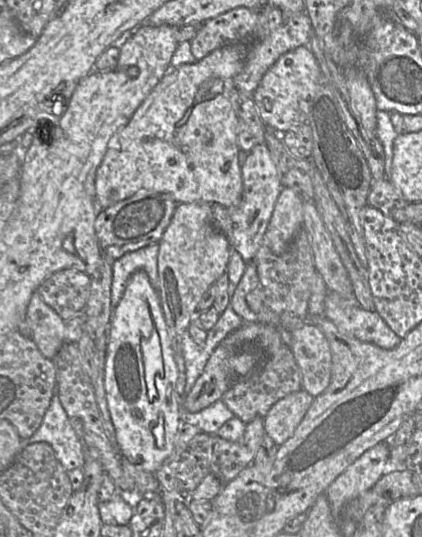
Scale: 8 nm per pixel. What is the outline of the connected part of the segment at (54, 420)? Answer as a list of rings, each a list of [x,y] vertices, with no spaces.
[[[54,392],[40,427],[29,438],[21,438],[21,447],[45,442],[51,445],[66,471],[82,469],[85,463],[84,446],[70,424],[59,396]]]

